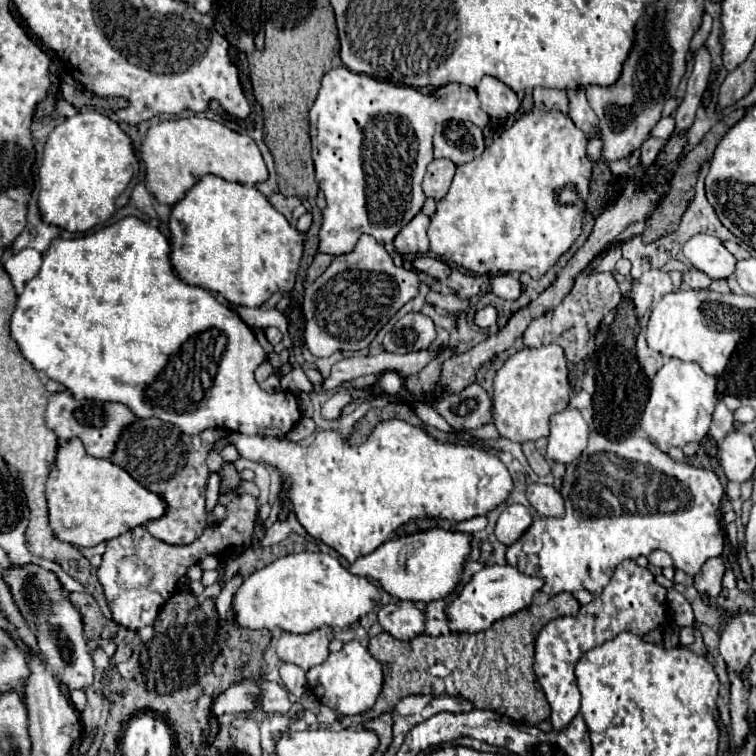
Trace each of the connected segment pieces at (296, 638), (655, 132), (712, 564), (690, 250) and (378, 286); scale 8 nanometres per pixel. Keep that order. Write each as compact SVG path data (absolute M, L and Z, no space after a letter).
M324 628L306 635L282 633L276 643L276 653L284 663L294 663L302 669L310 669L328 659L329 643L330 634Z
M662 117L656 127L650 131L650 137L656 139L668 139L674 133L674 119L672 117Z
M714 557L706 561L702 571L694 577L694 585L700 595L718 597L722 591L722 577L724 577L724 563L720 557Z
M696 235L684 245L686 259L712 279L728 279L736 269L736 257L718 237Z
M362 235L348 255L338 255L330 267L304 291L304 341L316 357L336 351L358 351L370 345L390 317L420 291L416 271L396 267L392 255L372 235Z

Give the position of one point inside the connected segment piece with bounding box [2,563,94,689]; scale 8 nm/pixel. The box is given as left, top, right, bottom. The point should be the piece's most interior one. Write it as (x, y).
(44, 604)

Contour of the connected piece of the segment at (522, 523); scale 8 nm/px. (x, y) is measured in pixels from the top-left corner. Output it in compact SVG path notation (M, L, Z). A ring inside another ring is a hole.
M508 505L496 523L496 537L504 545L512 545L516 539L520 539L520 535L524 535L530 525L532 515L524 505Z

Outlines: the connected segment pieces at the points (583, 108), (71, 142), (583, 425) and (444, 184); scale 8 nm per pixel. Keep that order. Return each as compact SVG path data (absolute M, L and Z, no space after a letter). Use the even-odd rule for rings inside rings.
M570 89L568 99L570 99L570 119L578 129L586 133L588 139L592 139L594 133L598 131L598 119L586 101L584 89Z
M86 111L86 113L76 113L74 117L66 119L58 127L54 127L44 147L44 161L40 167L40 197L38 197L38 207L44 221L72 233L88 231L96 227L98 223L108 221L116 213L116 209L124 207L130 199L130 193L136 183L134 179L136 163L138 159L134 153L132 139L110 117L96 111Z
M564 409L550 419L550 437L548 437L548 459L568 465L576 459L588 443L588 423L582 419L578 409Z
M434 159L428 165L424 185L422 185L426 197L432 197L436 201L442 199L448 193L454 173L456 173L456 165L450 159Z

